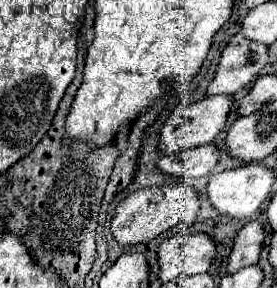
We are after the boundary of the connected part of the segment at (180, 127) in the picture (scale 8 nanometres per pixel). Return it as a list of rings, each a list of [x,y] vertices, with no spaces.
[[[220,94],[220,96],[208,96],[208,98],[200,100],[200,102],[184,106],[184,108],[176,108],[168,116],[168,120],[164,122],[164,126],[160,128],[160,134],[158,134],[158,152],[162,156],[168,156],[168,154],[176,154],[176,152],[186,150],[186,148],[198,148],[198,146],[214,142],[214,138],[226,126],[230,104],[232,104],[232,96],[222,96]]]

